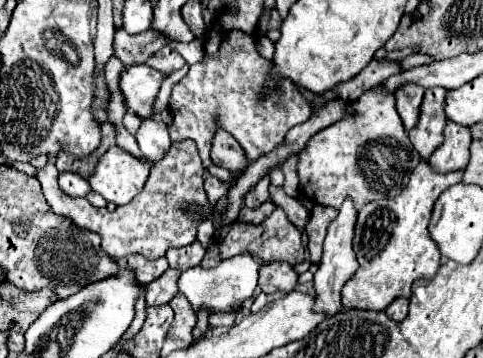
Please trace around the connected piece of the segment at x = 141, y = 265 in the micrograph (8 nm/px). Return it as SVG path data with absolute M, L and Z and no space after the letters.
M127 255L123 257L123 261L117 261L119 267L131 267L135 269L135 273L139 273L139 281L143 285L147 285L149 281L161 277L165 271L167 271L167 259L161 257L161 259L155 259L155 261L149 261L141 255Z

